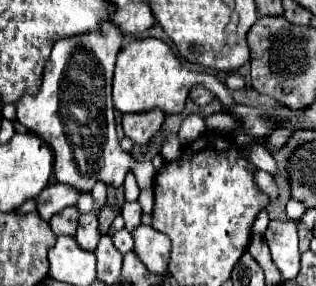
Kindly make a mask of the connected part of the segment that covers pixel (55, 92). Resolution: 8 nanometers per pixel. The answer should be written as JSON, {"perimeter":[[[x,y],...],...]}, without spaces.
{"perimeter":[[[104,24],[100,34],[58,40],[46,64],[40,92],[36,96],[22,96],[16,104],[16,120],[54,150],[56,180],[72,184],[82,192],[90,192],[96,180],[120,186],[128,172],[136,174],[140,190],[154,186],[156,168],[150,162],[134,162],[130,154],[122,152],[116,136],[112,74],[120,44],[122,32],[112,24]]]}

